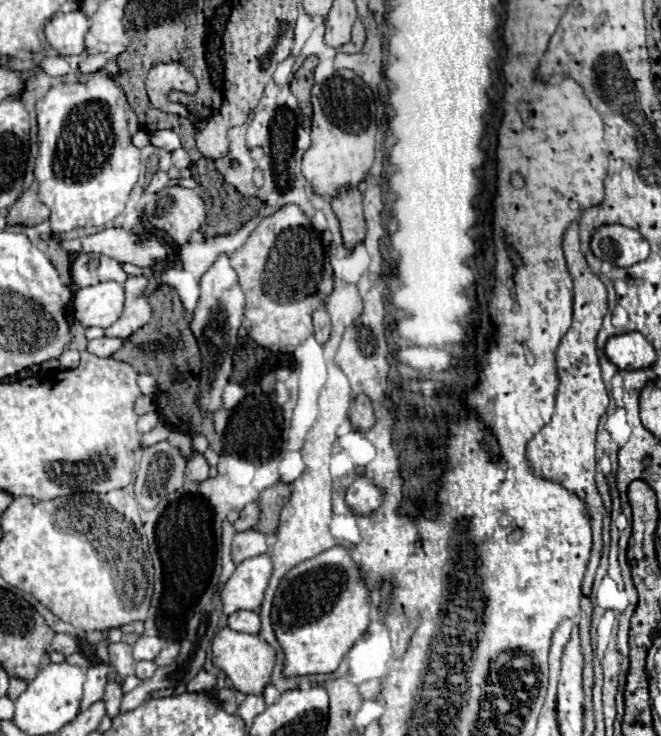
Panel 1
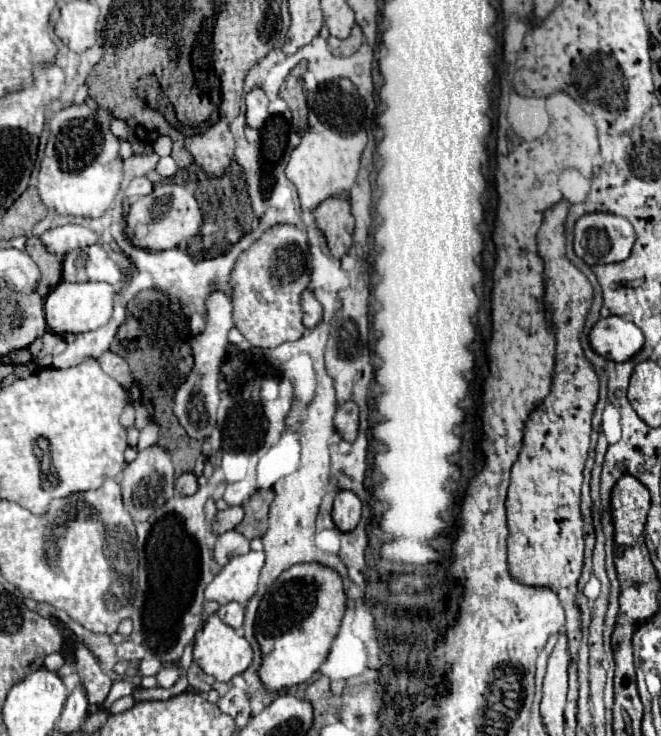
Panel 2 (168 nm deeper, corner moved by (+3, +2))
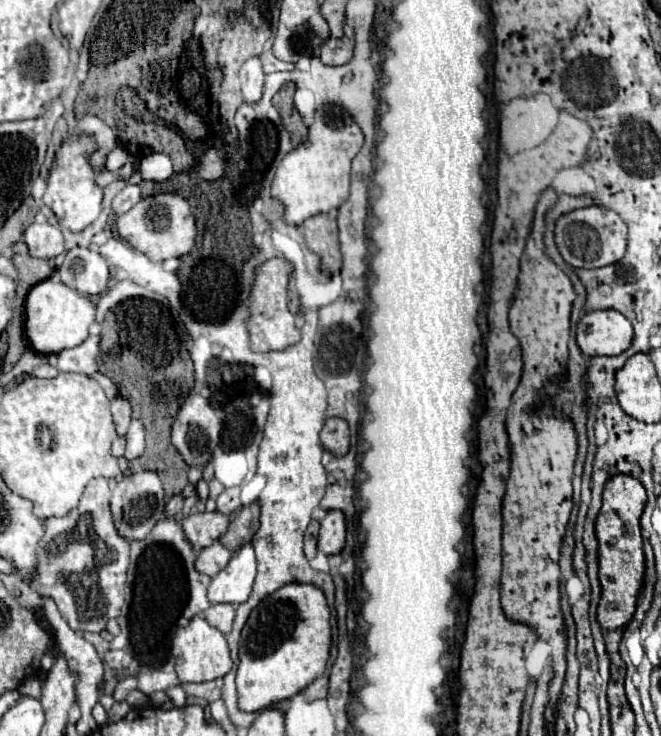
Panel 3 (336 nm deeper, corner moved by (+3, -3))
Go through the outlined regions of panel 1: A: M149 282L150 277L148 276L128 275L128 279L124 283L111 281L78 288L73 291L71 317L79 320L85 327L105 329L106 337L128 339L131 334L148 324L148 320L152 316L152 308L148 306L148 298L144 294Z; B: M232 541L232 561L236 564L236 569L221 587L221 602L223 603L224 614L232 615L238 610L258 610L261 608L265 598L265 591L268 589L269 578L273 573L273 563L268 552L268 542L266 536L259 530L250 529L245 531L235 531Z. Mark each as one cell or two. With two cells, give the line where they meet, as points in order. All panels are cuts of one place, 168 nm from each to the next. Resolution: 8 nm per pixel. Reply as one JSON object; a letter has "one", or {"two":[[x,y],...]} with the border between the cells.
{"A":{"two":[[123,283],[123,309],[116,320],[105,329]]},"B":{"two":[[265,554],[260,553],[247,557],[236,565]]}}

